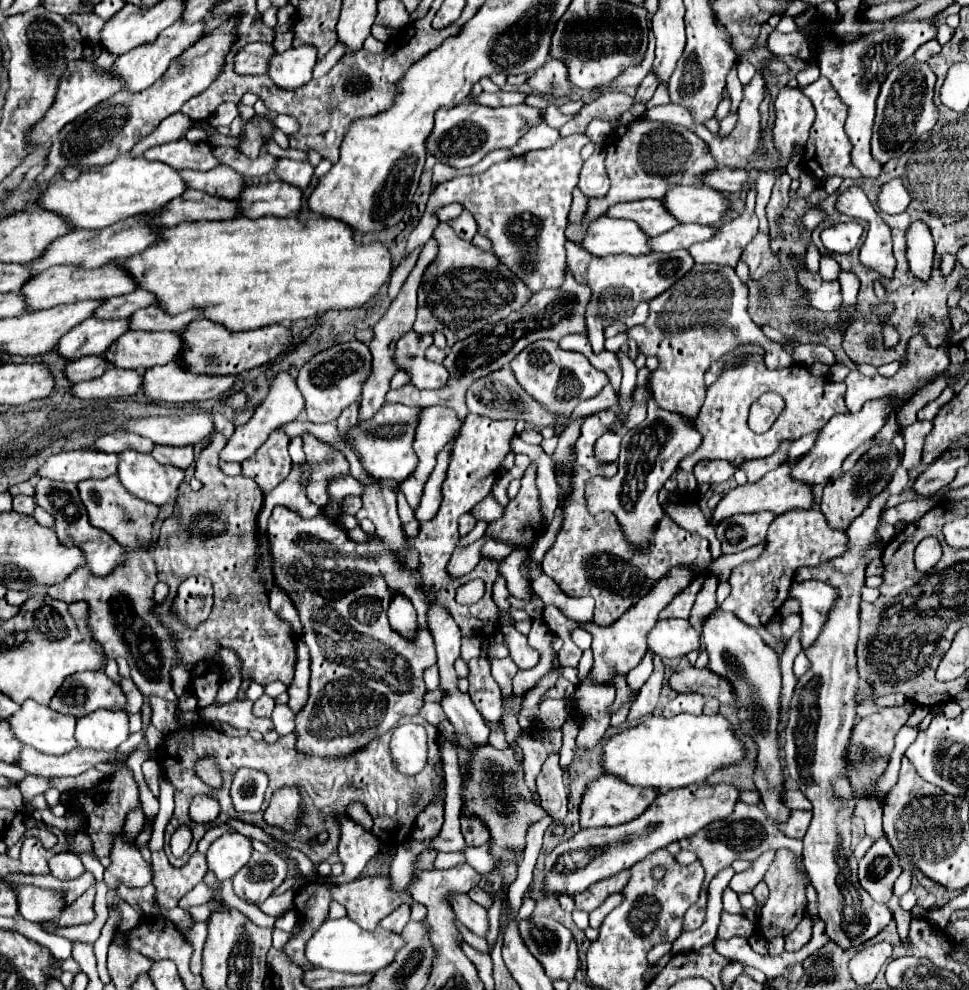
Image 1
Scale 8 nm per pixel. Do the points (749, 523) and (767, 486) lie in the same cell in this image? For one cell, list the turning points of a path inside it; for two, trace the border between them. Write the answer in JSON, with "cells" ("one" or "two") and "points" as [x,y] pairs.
{"cells":"two","points":[[716,526],[720,521],[735,516],[735,514],[754,514],[755,512],[769,511],[776,516]]}

